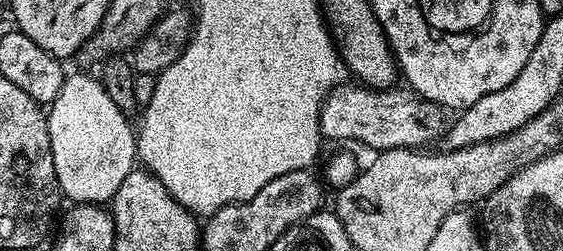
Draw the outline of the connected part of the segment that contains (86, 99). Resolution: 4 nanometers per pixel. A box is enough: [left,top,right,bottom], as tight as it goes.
[46,73,136,204]

